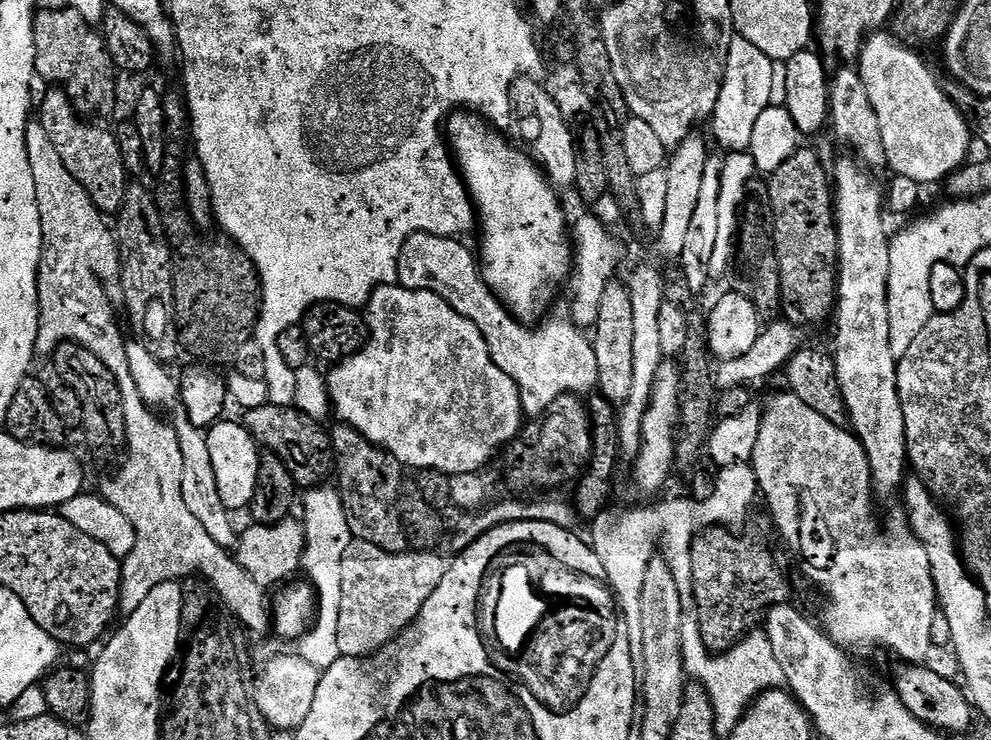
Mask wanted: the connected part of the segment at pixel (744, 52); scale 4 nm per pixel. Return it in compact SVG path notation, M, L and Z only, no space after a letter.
M733 35L728 47L724 67L724 81L718 94L718 102L710 117L712 132L725 149L725 153L748 152L754 126L762 112L770 107L770 90L774 86L774 62L758 46L746 42L746 38Z

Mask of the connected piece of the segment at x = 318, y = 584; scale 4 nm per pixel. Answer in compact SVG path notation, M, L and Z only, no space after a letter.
M329 486L307 489L303 495L304 516L302 527L305 534L304 550L301 556L301 569L316 595L316 617L312 627L302 635L297 643L297 655L305 662L323 672L340 660L338 650L338 612L342 602L342 555L353 542L351 521L344 509L339 491Z

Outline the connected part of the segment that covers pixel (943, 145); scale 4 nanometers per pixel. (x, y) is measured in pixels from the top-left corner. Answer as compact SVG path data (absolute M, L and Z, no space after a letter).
M877 30L868 39L864 41L864 48L858 57L858 71L860 74L860 81L862 86L866 86L866 95L870 98L870 106L874 108L874 114L878 116L878 130L880 131L880 137L882 138L882 150L884 151L884 163L895 175L901 176L902 178L910 178L914 183L927 186L927 184L936 184L941 180L941 182L947 181L954 172L957 171L969 159L968 147L974 144L973 135L968 130L967 122L960 114L959 110L952 102L951 98L947 96L945 89L942 87L941 81L936 81L936 76L915 56L913 49L911 47L905 46L903 43L898 42L895 35L889 34L887 36L887 31Z

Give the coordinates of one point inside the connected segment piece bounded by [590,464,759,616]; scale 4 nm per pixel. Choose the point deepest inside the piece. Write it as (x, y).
(625, 551)

